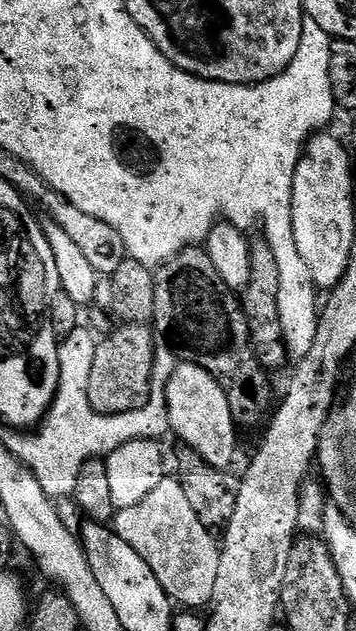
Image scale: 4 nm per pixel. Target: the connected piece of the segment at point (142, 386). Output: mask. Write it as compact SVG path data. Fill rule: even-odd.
M123 324L111 337L102 337L96 347L96 359L92 359L92 379L88 379L91 405L97 413L120 413L143 408L149 402L150 380L153 379L156 333L150 325Z

